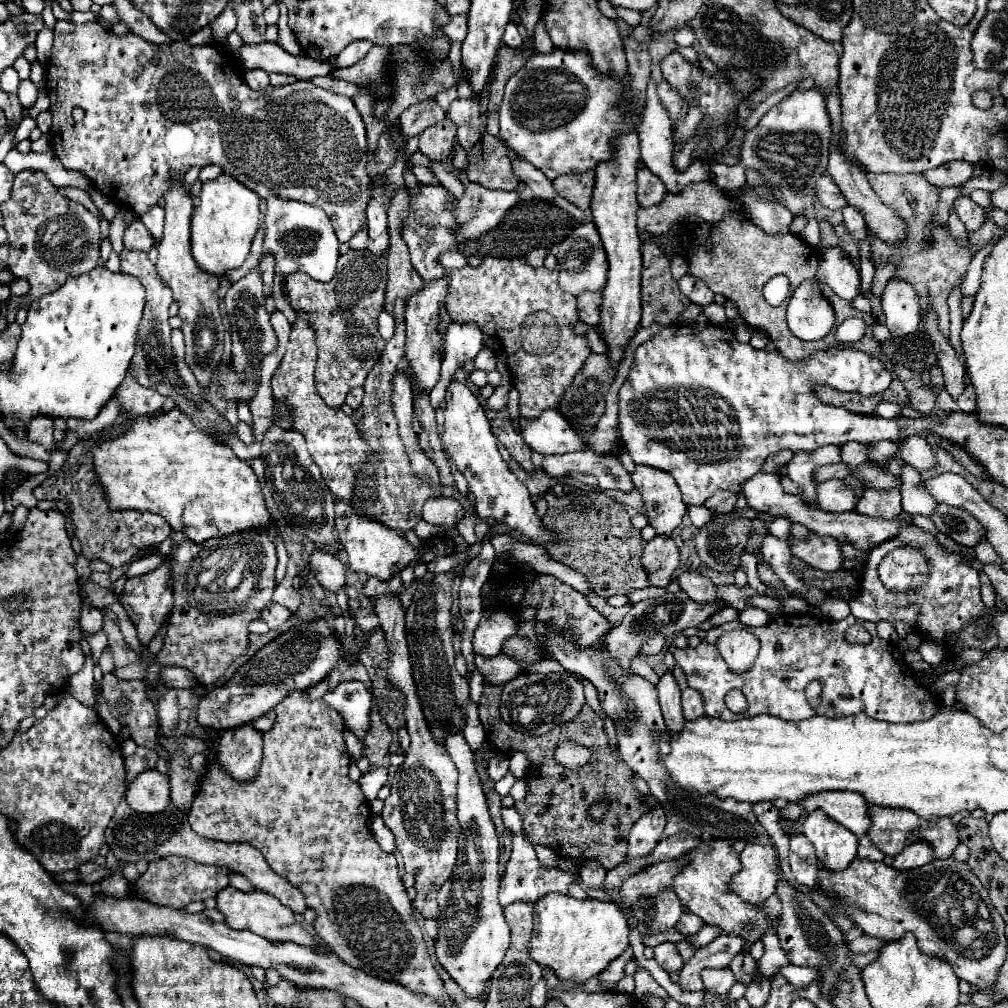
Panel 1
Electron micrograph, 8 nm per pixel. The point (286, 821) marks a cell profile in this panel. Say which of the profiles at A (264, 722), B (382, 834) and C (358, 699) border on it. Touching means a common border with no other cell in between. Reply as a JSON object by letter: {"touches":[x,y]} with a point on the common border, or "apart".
{"A":{"touches":[274,721]},"B":{"touches":[375,839]},"C":{"touches":[336,711]}}

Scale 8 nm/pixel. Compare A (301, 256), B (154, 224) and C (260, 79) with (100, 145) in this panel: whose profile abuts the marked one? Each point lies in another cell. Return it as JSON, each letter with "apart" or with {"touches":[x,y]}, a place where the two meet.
{"A":{"touches":[312,205]},"B":{"touches":[147,209]},"C":{"touches":[249,85]}}

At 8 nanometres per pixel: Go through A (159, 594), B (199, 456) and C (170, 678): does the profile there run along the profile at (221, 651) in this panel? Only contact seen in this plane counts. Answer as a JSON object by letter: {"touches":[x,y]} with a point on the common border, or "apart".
{"A":{"touches":[171,587]},"B":{"touches":[225,535]},"C":{"touches":[186,669]}}

